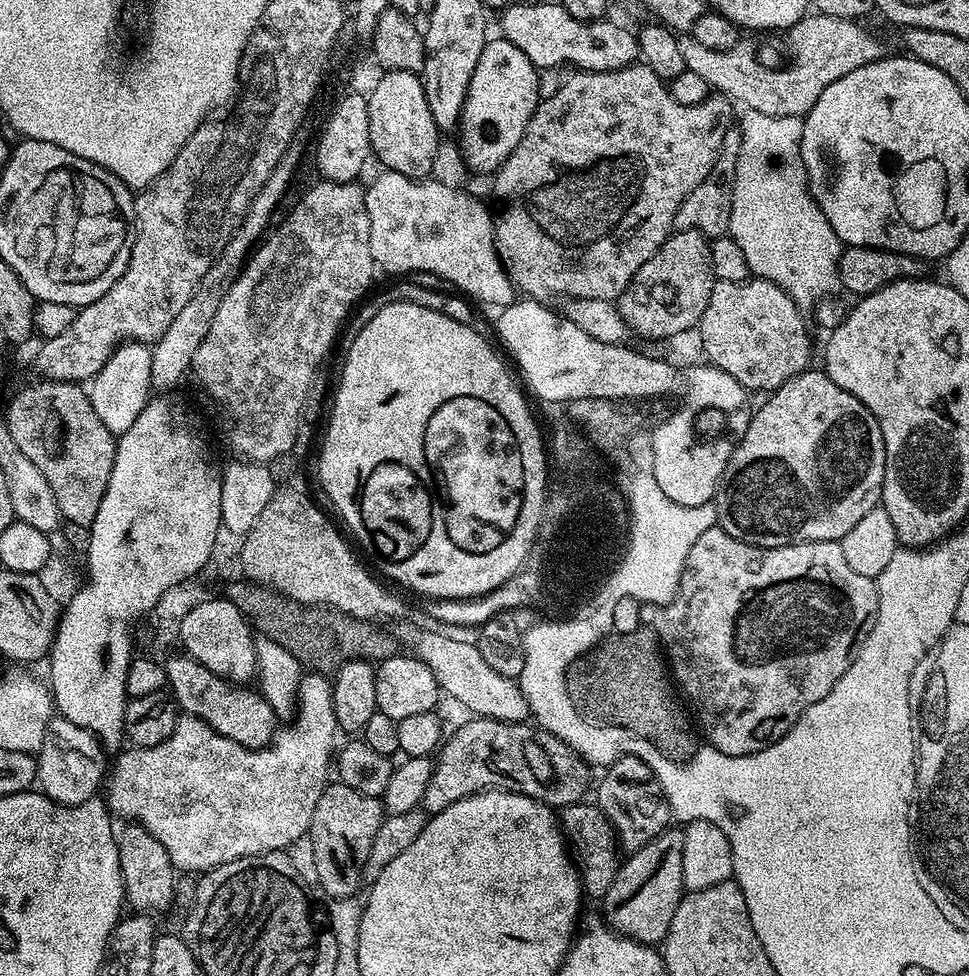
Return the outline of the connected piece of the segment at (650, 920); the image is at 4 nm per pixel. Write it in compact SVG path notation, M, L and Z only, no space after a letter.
M669 826L634 853L635 858L629 859L632 860L629 864L627 861L626 868L636 873L625 878L620 893L617 891L607 897L608 905L604 908L607 927L639 944L663 945L670 922L674 922L674 910L678 910L678 902L686 894L682 878L683 841L683 831Z

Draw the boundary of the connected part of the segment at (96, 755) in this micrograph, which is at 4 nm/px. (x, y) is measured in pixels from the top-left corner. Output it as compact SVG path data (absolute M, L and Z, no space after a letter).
M53 715L36 756L39 791L49 796L55 804L64 804L67 808L93 799L106 780L104 755L106 749L93 732L70 722L64 716Z

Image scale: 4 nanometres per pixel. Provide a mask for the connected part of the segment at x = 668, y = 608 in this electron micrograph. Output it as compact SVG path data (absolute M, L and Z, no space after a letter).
M719 526L706 530L698 542L690 546L690 554L686 554L686 566L682 570L682 578L678 586L678 594L669 604L644 606L640 609L640 619L651 627L660 639L661 649L670 665L671 675L675 683L688 695L687 703L692 703L691 711L694 720L700 723L699 731L711 747L727 756L745 756L754 754L766 746L770 746L778 738L782 738L798 722L798 718L814 702L822 702L830 690L834 690L834 682L850 670L850 662L854 662L860 643L868 637L869 630L874 626L878 614L878 590L876 581L866 578L866 574L858 574L846 563L839 543L834 540L811 540L805 544L787 544L777 548L760 548L756 544L747 544L722 530Z

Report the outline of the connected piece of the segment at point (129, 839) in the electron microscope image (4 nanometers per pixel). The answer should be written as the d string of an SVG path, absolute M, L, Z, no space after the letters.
M129 823L122 830L119 829L116 845L124 879L124 898L127 907L140 914L157 914L156 912L164 912L167 908L169 911L173 907L172 899L178 872L170 862L170 854L166 854L166 846L162 846L162 842L158 842L158 838L154 838L154 834L147 832L143 826L134 823Z

